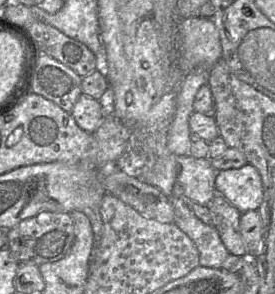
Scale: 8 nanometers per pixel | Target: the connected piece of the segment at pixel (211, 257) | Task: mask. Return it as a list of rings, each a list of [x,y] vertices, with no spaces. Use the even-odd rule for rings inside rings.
[[[185,197],[171,198],[174,208],[174,223],[188,235],[199,252],[199,265],[222,268],[230,254],[221,240],[217,229],[202,222],[184,202]]]

